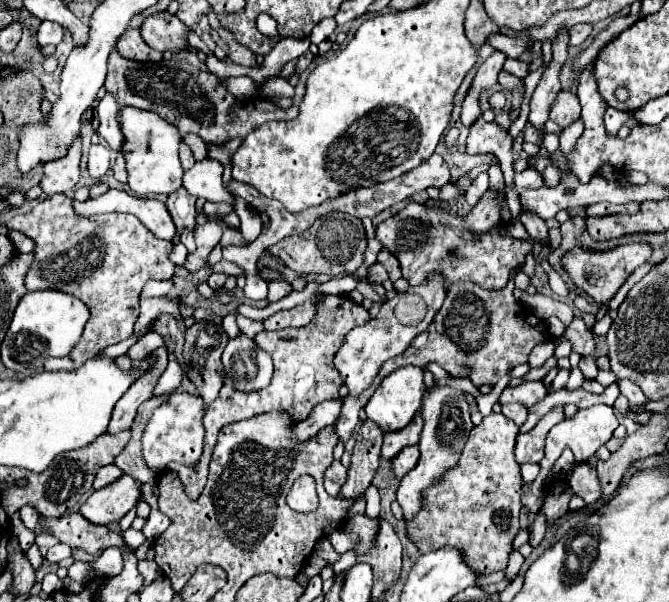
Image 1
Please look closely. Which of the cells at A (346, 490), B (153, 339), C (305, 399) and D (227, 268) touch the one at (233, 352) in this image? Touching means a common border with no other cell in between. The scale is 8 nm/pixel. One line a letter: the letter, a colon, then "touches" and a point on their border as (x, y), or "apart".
A: apart
B: apart
C: touches (271, 375)
D: apart

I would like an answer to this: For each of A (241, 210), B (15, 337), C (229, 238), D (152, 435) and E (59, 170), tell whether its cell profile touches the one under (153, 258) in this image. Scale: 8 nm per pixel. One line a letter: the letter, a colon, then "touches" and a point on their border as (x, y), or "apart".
A: apart
B: touches (84, 324)
C: apart
D: apart
E: touches (55, 195)

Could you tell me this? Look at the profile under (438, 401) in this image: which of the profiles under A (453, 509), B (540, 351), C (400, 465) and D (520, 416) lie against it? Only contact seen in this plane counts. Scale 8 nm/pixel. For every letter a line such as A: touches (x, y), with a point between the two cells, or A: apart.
A: touches (441, 474)
B: apart
C: touches (416, 462)
D: apart

